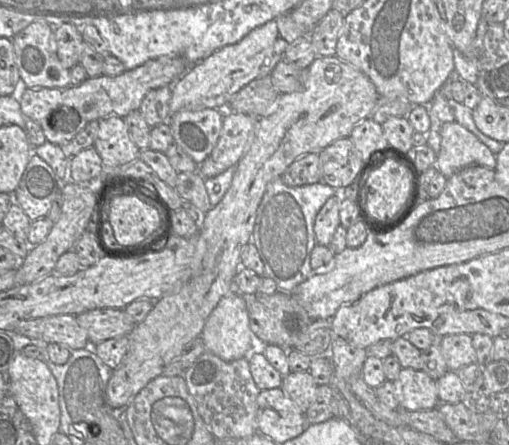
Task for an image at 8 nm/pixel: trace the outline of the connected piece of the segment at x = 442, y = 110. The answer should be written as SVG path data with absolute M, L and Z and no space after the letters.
M438 90L431 101L428 104L421 104L427 105L427 111L430 117L430 130L428 131L427 135L427 145L433 149L433 151L438 154L440 151L440 144L441 144L441 127L444 123L454 122L455 116L452 112L452 108L449 105L449 98L447 98L443 93Z

